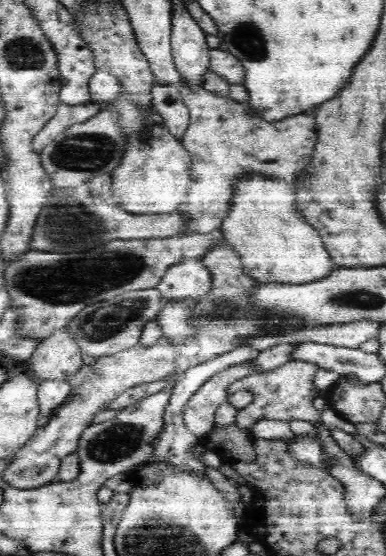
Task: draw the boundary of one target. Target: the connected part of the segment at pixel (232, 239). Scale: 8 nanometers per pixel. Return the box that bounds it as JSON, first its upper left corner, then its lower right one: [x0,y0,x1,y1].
[223,175,336,283]

